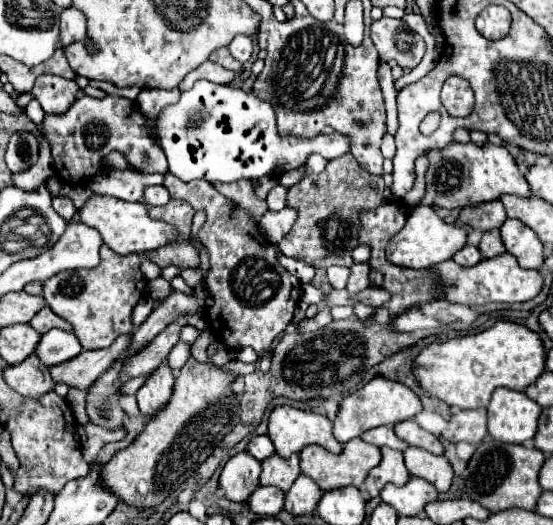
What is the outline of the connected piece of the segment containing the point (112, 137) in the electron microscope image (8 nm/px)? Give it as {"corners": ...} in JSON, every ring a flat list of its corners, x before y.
{"corners":[[80,97,66,113,44,115,42,129,52,149,54,171,58,179,64,183,78,183,82,179,94,177,102,167,102,157,114,149,120,151,136,171,166,173,168,163,164,151,142,133,142,123,144,121,136,101,122,97]]}

